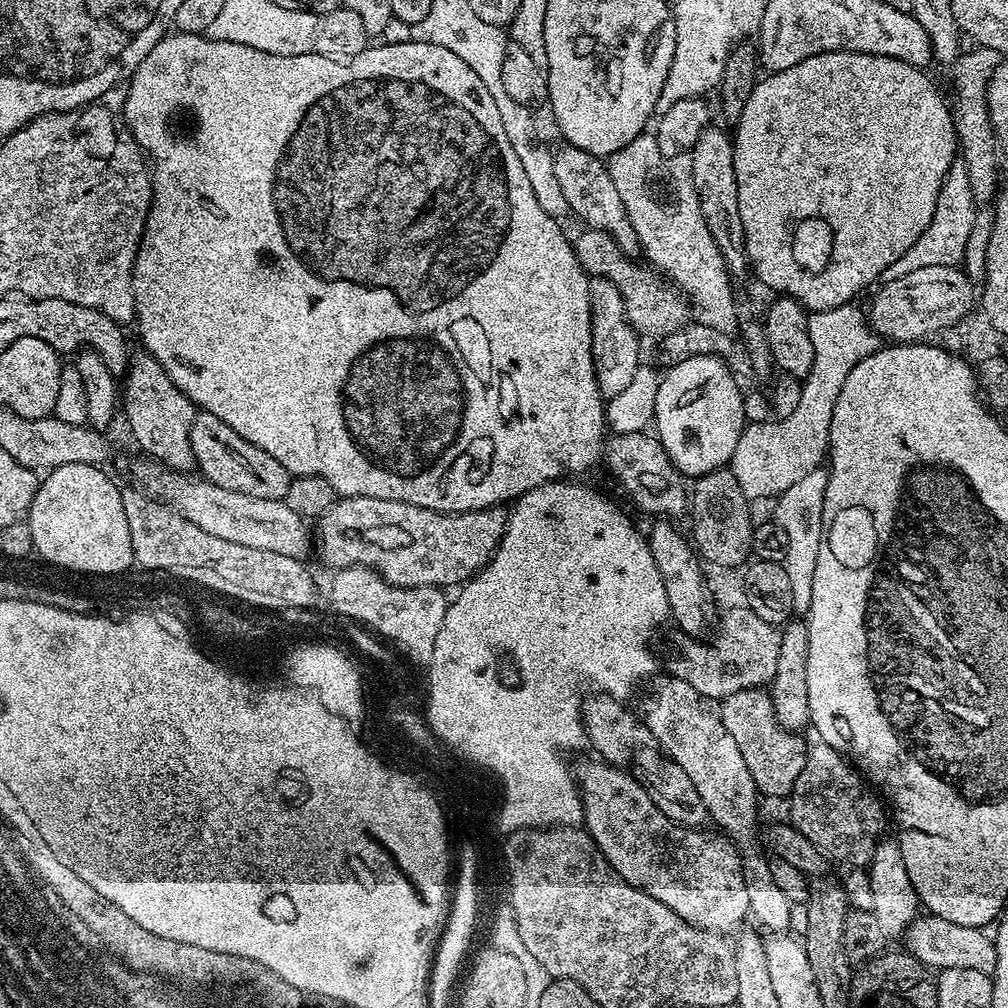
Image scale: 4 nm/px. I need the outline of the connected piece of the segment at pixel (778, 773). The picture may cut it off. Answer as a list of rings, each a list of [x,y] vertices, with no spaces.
[[[748,689],[740,692],[738,695],[730,695],[727,699],[721,701],[720,717],[723,719],[723,725],[726,730],[730,731],[730,736],[734,738],[734,742],[738,743],[738,748],[742,756],[746,760],[746,766],[750,769],[750,774],[754,778],[757,791],[764,797],[772,796],[774,798],[785,799],[789,797],[794,790],[795,782],[802,773],[802,769],[806,764],[809,745],[803,740],[803,735],[795,733],[786,733],[783,729],[776,726],[768,728],[768,720],[770,724],[770,698],[767,693],[760,690]]]

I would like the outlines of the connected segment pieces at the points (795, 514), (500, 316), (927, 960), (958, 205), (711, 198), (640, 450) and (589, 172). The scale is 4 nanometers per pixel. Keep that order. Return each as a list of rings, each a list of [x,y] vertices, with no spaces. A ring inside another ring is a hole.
[[[825,467],[812,471],[801,482],[796,482],[790,489],[777,497],[775,523],[787,532],[790,544],[790,555],[784,565],[790,575],[790,586],[793,591],[795,615],[806,616],[813,602],[813,576],[817,569],[817,560],[823,548],[823,537],[826,532],[825,492],[830,474]]]
[[[176,32],[165,35],[142,58],[136,71],[132,73],[128,84],[128,97],[124,100],[124,120],[128,132],[138,142],[141,152],[150,161],[152,177],[152,204],[148,207],[148,217],[144,222],[144,233],[140,236],[140,248],[136,251],[136,261],[132,267],[132,289],[134,290],[134,302],[136,303],[136,318],[134,328],[140,331],[140,340],[143,351],[152,355],[166,370],[166,374],[182,390],[182,394],[191,400],[201,412],[214,414],[214,418],[222,418],[234,434],[242,434],[246,442],[254,442],[258,450],[266,450],[270,458],[278,458],[282,466],[298,476],[321,476],[334,486],[334,490],[341,496],[365,496],[366,498],[386,498],[394,502],[410,502],[414,506],[422,506],[426,510],[438,510],[439,512],[469,512],[470,510],[482,510],[483,508],[495,508],[507,505],[524,495],[525,492],[534,490],[543,484],[549,484],[552,480],[567,477],[567,472],[588,472],[596,463],[602,460],[602,441],[606,433],[606,400],[600,394],[600,387],[596,381],[594,370],[594,358],[592,357],[592,315],[590,314],[590,290],[588,289],[589,275],[578,262],[573,241],[568,240],[566,233],[560,229],[561,221],[555,216],[546,214],[542,206],[538,206],[538,198],[534,198],[534,190],[530,181],[526,178],[526,170],[522,170],[522,162],[514,155],[510,141],[502,127],[502,118],[498,115],[498,105],[494,102],[490,90],[486,90],[482,78],[454,54],[454,50],[446,50],[446,46],[434,46],[430,42],[418,42],[407,40],[401,44],[377,43],[364,49],[358,58],[348,60],[344,64],[330,62],[330,58],[322,58],[316,52],[310,51],[297,56],[279,56],[263,52],[257,48],[251,48],[238,42],[226,42],[214,40],[199,32]],[[304,120],[304,152],[296,152],[292,156],[292,168],[296,171],[296,184],[305,188],[304,196],[296,192],[284,200],[284,224],[292,228],[295,224],[308,224],[315,214],[316,208],[312,205],[312,199],[317,196],[324,200],[328,196],[328,187],[332,184],[332,176],[328,173],[328,163],[340,156],[340,208],[324,208],[320,216],[324,220],[332,220],[332,224],[324,224],[317,230],[316,236],[295,236],[294,233],[284,233],[280,225],[280,216],[276,213],[276,167],[292,140],[292,135],[300,128]],[[328,136],[336,143],[336,148],[327,152]]]
[[[920,914],[905,929],[902,941],[908,955],[920,961],[929,970],[982,970],[982,974],[992,976],[996,971],[998,954],[995,939],[986,933],[984,928],[958,926],[958,922],[946,922],[946,918]]]
[[[957,158],[942,182],[938,206],[934,208],[930,226],[926,226],[922,238],[918,238],[918,242],[914,242],[914,246],[910,246],[910,250],[906,250],[902,258],[898,258],[898,262],[886,266],[883,279],[902,278],[902,274],[911,274],[913,270],[923,270],[926,266],[957,267],[966,254],[966,242],[970,239],[970,229],[974,226],[977,211],[974,190],[970,190],[970,174],[966,174],[963,159]]]
[[[710,126],[702,130],[698,142],[692,148],[692,177],[694,190],[698,194],[698,202],[702,206],[702,218],[706,218],[706,228],[714,242],[718,242],[718,250],[722,254],[724,264],[733,277],[739,278],[746,272],[744,255],[744,227],[742,214],[738,214],[738,182],[734,174],[734,140],[723,132],[723,127]]]
[[[621,432],[615,438],[609,439],[606,444],[606,464],[608,460],[608,472],[632,495],[632,500],[644,512],[653,512],[656,518],[676,518],[689,511],[690,492],[686,487],[685,477],[680,475],[680,471],[668,461],[666,450],[655,435],[643,432]]]
[[[563,147],[555,149],[552,161],[554,178],[558,178],[558,186],[562,186],[562,194],[566,198],[571,215],[585,220],[588,228],[597,228],[599,232],[610,234],[621,252],[632,254],[632,251],[637,251],[636,231],[630,224],[626,206],[622,206],[622,198],[614,187],[614,178],[610,178],[605,161],[581,148]]]

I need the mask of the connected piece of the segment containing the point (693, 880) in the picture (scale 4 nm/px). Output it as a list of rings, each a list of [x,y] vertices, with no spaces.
[[[605,762],[597,763],[582,765],[580,772],[578,768],[578,787],[584,801],[583,823],[612,869],[628,884],[670,906],[670,910],[674,910],[674,914],[686,923],[695,924],[709,933],[735,933],[744,924],[744,916],[749,915],[741,853],[736,853],[735,846],[720,836],[707,836],[704,830],[686,828],[666,818],[666,814],[662,814],[662,810],[658,810],[652,801],[651,791],[635,775],[632,777],[626,772],[628,770]]]

